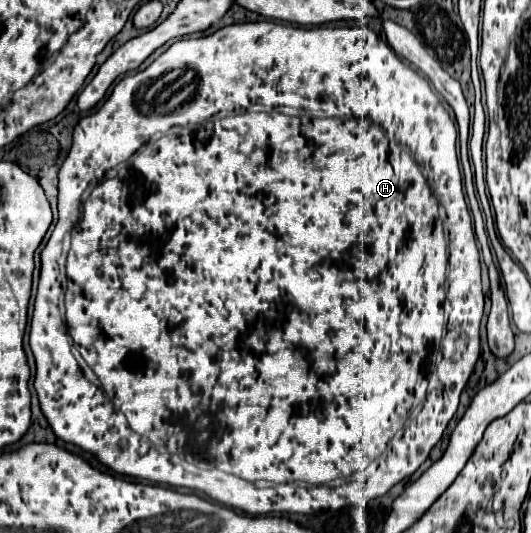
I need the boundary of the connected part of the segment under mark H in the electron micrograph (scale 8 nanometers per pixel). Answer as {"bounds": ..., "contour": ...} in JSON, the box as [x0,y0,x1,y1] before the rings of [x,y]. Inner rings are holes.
{"bounds":[30,22,484,516],"contour":[[[254,22],[254,24],[232,24],[232,26],[224,26],[224,28],[220,28],[220,30],[216,30],[216,32],[214,32],[214,34],[208,34],[208,36],[200,36],[200,38],[182,38],[182,40],[178,40],[178,42],[174,42],[174,44],[172,44],[172,46],[170,46],[170,48],[168,48],[168,50],[166,50],[166,52],[162,52],[162,54],[160,54],[160,56],[158,56],[158,58],[156,58],[156,60],[154,60],[154,62],[152,62],[152,64],[150,64],[150,66],[148,66],[148,68],[146,68],[146,70],[142,70],[142,72],[138,72],[138,74],[132,74],[132,76],[124,76],[124,78],[122,78],[122,80],[120,80],[120,82],[118,82],[118,84],[116,84],[116,86],[114,86],[114,90],[112,90],[112,94],[110,94],[110,96],[108,96],[108,100],[106,100],[106,102],[104,102],[104,104],[102,104],[102,108],[100,108],[100,110],[98,110],[98,112],[94,112],[94,114],[92,114],[92,116],[86,116],[86,118],[82,118],[82,120],[80,120],[80,122],[78,122],[78,124],[76,124],[76,128],[74,128],[74,138],[72,138],[72,148],[70,148],[70,152],[68,152],[68,156],[66,156],[66,160],[64,160],[64,164],[62,164],[62,168],[60,168],[60,170],[59,170],[59,173],[58,173],[58,222],[56,222],[56,228],[54,228],[54,232],[52,232],[52,236],[50,236],[50,240],[48,240],[48,242],[46,242],[46,246],[44,246],[44,250],[42,250],[42,254],[40,254],[40,258],[42,258],[42,272],[40,272],[40,282],[38,282],[38,292],[36,292],[36,300],[34,300],[34,312],[32,312],[32,322],[30,322],[30,328],[32,328],[32,330],[30,330],[30,346],[32,346],[32,352],[34,352],[34,358],[36,358],[36,380],[34,380],[34,388],[36,388],[36,392],[38,392],[38,398],[40,398],[40,408],[42,408],[42,412],[44,412],[44,416],[46,416],[46,420],[48,420],[48,424],[50,424],[50,426],[52,426],[52,430],[54,430],[54,434],[56,434],[56,436],[58,436],[58,438],[62,438],[62,440],[64,440],[64,442],[70,442],[70,444],[76,444],[76,446],[80,446],[80,448],[82,448],[82,450],[86,450],[86,452],[92,452],[92,454],[96,454],[96,456],[98,456],[98,458],[100,458],[100,462],[102,462],[102,464],[106,464],[106,466],[108,466],[108,468],[112,468],[112,470],[116,470],[116,472],[118,472],[118,474],[128,474],[128,476],[136,476],[136,478],[142,478],[142,480],[152,480],[152,482],[158,482],[158,484],[170,484],[170,486],[184,486],[184,488],[186,488],[186,489],[189,489],[189,490],[191,490],[191,491],[193,491],[193,492],[196,492],[196,493],[201,493],[201,494],[204,494],[204,493],[205,493],[205,495],[206,495],[206,497],[208,497],[208,498],[212,498],[212,500],[216,500],[216,502],[220,502],[220,504],[226,504],[226,506],[232,506],[232,508],[240,508],[240,510],[244,510],[244,512],[248,512],[248,514],[254,514],[254,516],[258,516],[258,514],[268,514],[268,512],[282,512],[282,514],[314,514],[314,512],[320,512],[320,510],[333,510],[333,511],[335,511],[335,510],[339,510],[339,509],[343,509],[343,508],[349,508],[349,507],[350,507],[350,504],[351,504],[351,505],[352,505],[352,506],[361,506],[361,507],[366,507],[366,506],[367,506],[367,505],[368,505],[368,502],[369,502],[369,501],[370,501],[370,500],[372,500],[372,499],[374,499],[374,498],[377,498],[377,497],[379,497],[379,496],[382,496],[382,495],[384,495],[384,494],[386,494],[386,493],[387,493],[387,492],[388,492],[388,491],[389,491],[389,490],[390,490],[390,488],[392,488],[392,486],[394,486],[394,484],[396,484],[396,482],[400,482],[400,480],[404,480],[404,478],[406,478],[406,476],[410,476],[410,474],[414,474],[414,472],[416,472],[416,470],[418,470],[418,466],[420,466],[420,464],[422,464],[422,462],[424,462],[424,460],[426,460],[426,458],[428,458],[428,454],[430,454],[430,450],[432,450],[432,448],[434,448],[434,446],[436,446],[436,442],[438,442],[438,440],[440,440],[440,438],[442,438],[442,434],[444,434],[444,430],[446,430],[446,426],[448,426],[448,422],[450,422],[450,420],[452,420],[452,416],[454,416],[454,412],[456,412],[456,408],[458,408],[458,402],[460,402],[460,392],[462,392],[462,388],[464,388],[464,386],[466,386],[466,382],[468,382],[468,378],[470,378],[470,374],[472,374],[472,370],[474,370],[474,364],[476,364],[476,360],[478,360],[478,359],[479,359],[479,357],[480,357],[480,318],[482,318],[482,312],[484,312],[484,293],[483,293],[483,291],[482,291],[482,282],[481,282],[481,266],[480,266],[480,264],[481,264],[481,259],[482,259],[482,260],[483,260],[483,262],[484,262],[484,258],[482,258],[482,248],[480,248],[480,242],[478,242],[478,238],[476,238],[476,226],[474,226],[474,220],[472,220],[472,218],[470,218],[470,214],[471,214],[471,217],[472,217],[472,210],[471,210],[471,208],[470,208],[470,198],[468,198],[468,200],[469,200],[469,212],[468,212],[468,208],[466,208],[466,200],[465,200],[465,194],[464,194],[464,190],[463,190],[463,185],[462,185],[462,173],[461,173],[461,170],[460,170],[460,166],[458,166],[458,156],[457,156],[457,151],[456,151],[456,138],[458,138],[458,130],[456,130],[456,125],[455,125],[455,123],[454,123],[454,121],[453,121],[453,120],[450,120],[450,116],[448,116],[448,112],[446,112],[446,110],[444,110],[444,106],[442,106],[442,104],[440,104],[440,100],[438,100],[438,96],[436,96],[436,92],[434,92],[434,90],[432,90],[432,86],[430,86],[430,82],[428,82],[428,80],[426,80],[426,78],[422,78],[422,76],[420,76],[420,74],[416,74],[416,72],[414,72],[414,70],[412,70],[412,68],[410,68],[410,66],[408,66],[408,64],[404,64],[404,62],[402,62],[402,60],[400,60],[400,58],[398,58],[398,56],[396,56],[396,54],[394,54],[394,52],[392,52],[392,48],[390,48],[390,46],[388,46],[388,44],[386,44],[386,42],[384,42],[384,40],[382,40],[382,38],[380,38],[380,36],[378,36],[378,34],[376,34],[376,32],[374,32],[374,30],[370,30],[370,28],[366,28],[366,26],[352,26],[352,27],[333,27],[333,26],[326,26],[326,25],[325,25],[325,26],[315,26],[315,27],[304,27],[304,26],[284,26],[284,24],[274,24],[274,22]],[[279,106],[284,106],[284,114],[282,114],[282,112],[274,112],[274,110],[276,110],[276,108],[277,108],[277,107],[279,107]],[[316,110],[318,110],[318,112],[320,112],[320,118],[312,118],[312,116],[310,116],[310,114],[304,114],[304,112],[316,112]],[[158,128],[160,128],[160,130],[162,130],[162,134],[164,134],[164,136],[160,136],[160,138],[158,138],[158,140],[154,140],[154,142],[150,142],[150,136],[154,136],[154,134],[156,134],[156,132],[158,132]],[[142,146],[144,146],[144,150],[142,150],[142,152],[138,152],[138,154],[136,154],[136,158],[134,158],[134,160],[132,160],[132,162],[128,162],[128,160],[130,160],[130,156],[132,156],[132,154],[134,154],[134,152],[136,152],[136,150],[140,150],[140,148],[142,148]],[[122,162],[126,162],[126,166],[124,166],[124,168],[120,168],[120,170],[118,170],[118,174],[116,174],[116,176],[114,176],[114,178],[108,178],[108,172],[110,172],[110,170],[114,170],[114,168],[116,168],[116,166],[118,166],[118,164],[122,164]],[[410,176],[416,176],[416,177],[415,177],[415,178],[417,178],[417,177],[418,177],[418,176],[424,176],[424,177],[423,177],[423,178],[422,178],[422,180],[420,180],[420,183],[413,183],[413,182],[412,182],[412,183],[411,183],[411,184],[420,184],[420,190],[422,190],[422,198],[424,198],[424,200],[426,200],[426,202],[424,202],[424,200],[420,200],[420,204],[418,204],[418,202],[416,202],[416,214],[418,214],[418,216],[416,216],[416,218],[414,218],[414,212],[410,212],[410,204],[406,204],[406,184],[410,184]],[[90,184],[94,184],[94,186],[96,186],[96,188],[94,188],[94,192],[92,192],[92,193],[91,193],[91,195],[90,195],[90,197],[89,197],[89,198],[88,198],[88,199],[87,199],[87,200],[86,200],[86,201],[85,201],[85,202],[84,202],[84,205],[83,205],[83,207],[82,207],[82,208],[80,208],[80,204],[82,204],[82,194],[84,194],[84,190],[86,190],[86,188],[88,188],[88,186],[90,186]],[[440,204],[442,204],[442,205],[441,205],[441,206],[444,206],[444,209],[445,209],[445,210],[446,210],[446,216],[447,216],[447,218],[446,218],[446,217],[445,217],[445,222],[444,222],[444,221],[443,221],[443,220],[442,220],[442,219],[441,219],[441,218],[440,218],[440,216],[438,216],[438,206],[440,206]],[[70,230],[72,230],[72,232],[71,232],[71,247],[70,247],[70,250],[69,250],[69,252],[68,252],[68,262],[66,262],[66,258],[64,258],[64,254],[62,254],[62,252],[63,252],[63,249],[62,249],[62,248],[63,248],[63,246],[62,246],[62,243],[63,243],[63,240],[64,240],[64,236],[66,236],[66,234],[68,234],[68,232],[70,232]],[[72,340],[74,340],[74,346],[76,346],[76,348],[78,348],[78,350],[80,350],[80,354],[82,354],[82,358],[84,358],[84,360],[86,360],[86,362],[88,362],[88,366],[90,366],[90,368],[92,368],[92,370],[94,370],[94,374],[96,374],[96,376],[98,376],[98,380],[100,380],[100,386],[96,386],[96,384],[92,384],[92,382],[90,382],[90,380],[88,380],[88,378],[86,378],[86,376],[84,376],[84,372],[82,372],[82,370],[80,370],[80,366],[78,366],[78,363],[77,363],[77,361],[76,361],[76,358],[74,358],[74,356],[72,356]],[[194,462],[201,462],[201,467],[198,467],[198,466],[194,466]],[[296,480],[304,480],[304,482],[308,482],[308,484],[282,484],[282,482],[296,482]]]}

